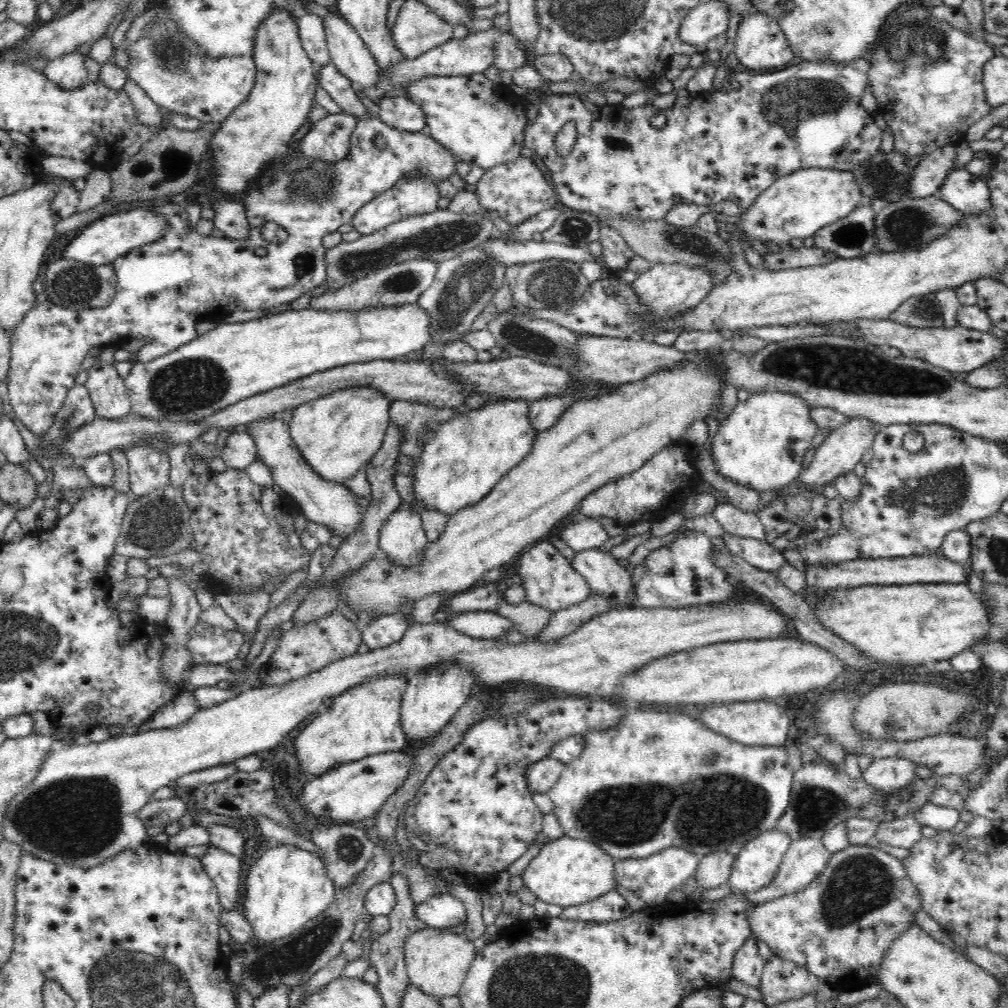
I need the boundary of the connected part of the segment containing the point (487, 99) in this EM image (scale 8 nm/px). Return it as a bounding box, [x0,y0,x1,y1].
[401,73,527,171]

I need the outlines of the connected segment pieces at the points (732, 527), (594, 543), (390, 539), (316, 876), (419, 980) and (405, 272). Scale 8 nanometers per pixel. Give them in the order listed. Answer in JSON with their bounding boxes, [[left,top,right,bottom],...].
[[711,502,765,541],[558,517,611,553],[379,504,429,566],[241,844,336,944],[404,926,476,999],[309,258,439,311]]

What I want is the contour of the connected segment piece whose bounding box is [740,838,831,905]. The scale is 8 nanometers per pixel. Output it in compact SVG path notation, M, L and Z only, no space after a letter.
M792 839L786 854L784 854L782 864L780 864L780 868L778 868L778 874L775 875L772 882L767 884L764 888L761 888L759 891L751 893L741 892L740 895L748 902L751 902L754 905L759 905L782 895L804 890L804 887L807 887L818 875L826 870L830 857L830 852L824 848L820 839Z

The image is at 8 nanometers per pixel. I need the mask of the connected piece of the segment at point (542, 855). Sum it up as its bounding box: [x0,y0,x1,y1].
[523,836,616,908]

